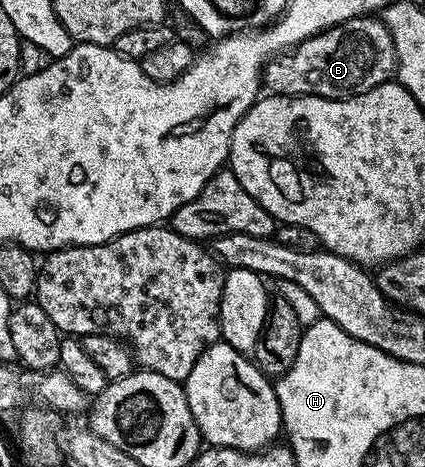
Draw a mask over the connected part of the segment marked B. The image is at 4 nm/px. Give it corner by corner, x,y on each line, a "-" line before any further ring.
368,16
354,18
348,22
337,24
307,38
292,50
284,50
276,58
272,58
263,69
263,86
271,94
308,94
318,98
352,98
358,94
369,92
383,82
388,81
396,73
395,45
389,28
383,23
382,17

